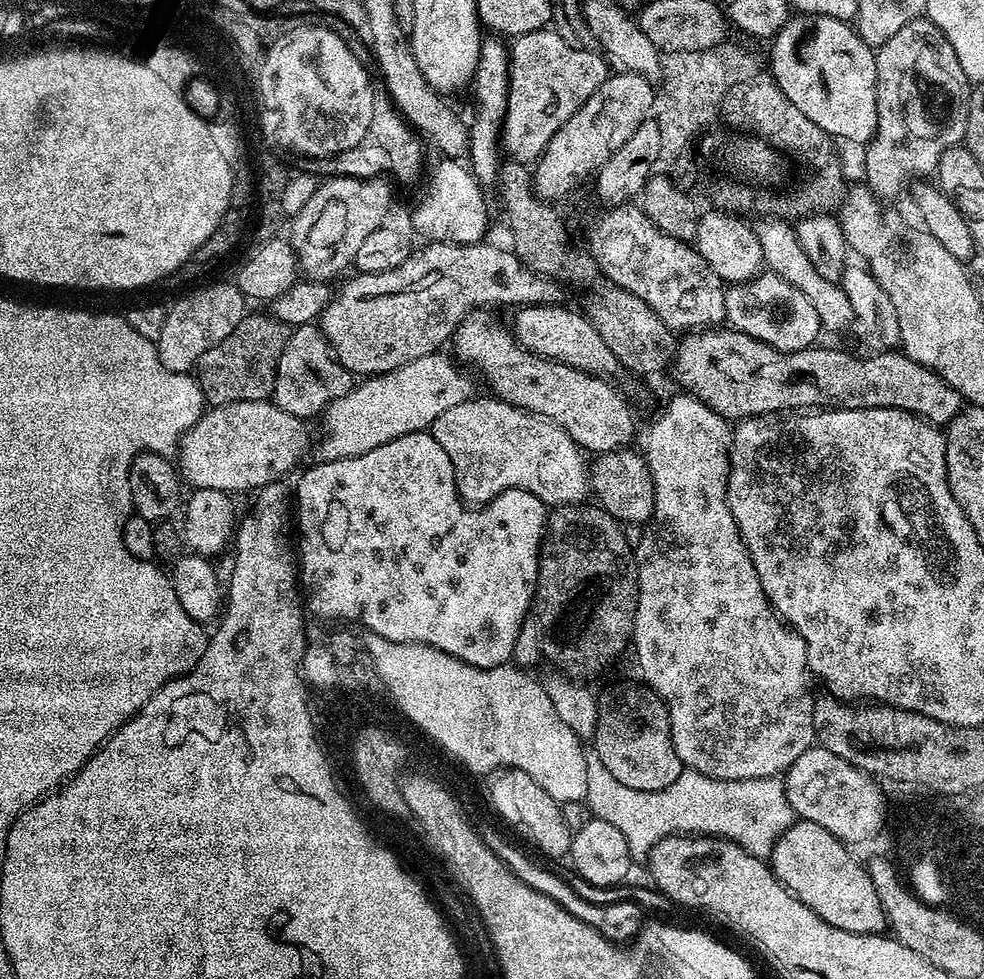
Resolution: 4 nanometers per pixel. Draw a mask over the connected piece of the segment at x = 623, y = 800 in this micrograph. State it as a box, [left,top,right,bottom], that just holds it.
[583,750,794,861]

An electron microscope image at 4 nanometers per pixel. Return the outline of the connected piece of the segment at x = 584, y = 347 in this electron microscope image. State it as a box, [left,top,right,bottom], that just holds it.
[510,303,618,377]

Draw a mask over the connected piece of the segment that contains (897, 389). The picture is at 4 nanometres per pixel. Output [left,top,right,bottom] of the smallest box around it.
[674,326,962,426]

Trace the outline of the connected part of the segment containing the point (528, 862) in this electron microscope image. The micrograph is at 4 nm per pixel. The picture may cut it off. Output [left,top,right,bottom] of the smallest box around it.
[479,827,642,942]

